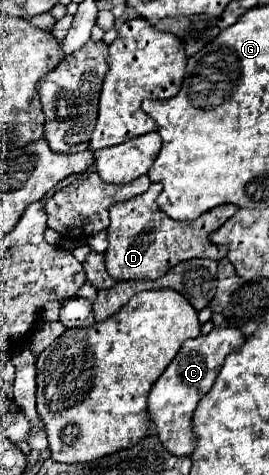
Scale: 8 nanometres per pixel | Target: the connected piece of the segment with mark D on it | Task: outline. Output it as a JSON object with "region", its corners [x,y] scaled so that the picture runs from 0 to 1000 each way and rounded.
{"region":[[[565,385],[558,398],[498,419],[476,419],[476,423],[454,423],[454,427],[431,427],[409,436],[409,478],[401,478],[401,507],[409,507],[409,520],[394,528],[394,571],[416,587],[431,592],[520,592],[520,587],[587,587],[602,579],[625,575],[625,566],[639,566],[647,558],[677,554],[677,549],[699,549],[699,545],[796,545],[796,549],[818,549],[825,541],[840,541],[840,520],[818,520],[818,516],[796,516],[773,495],[825,478],[877,444],[885,436],[877,432],[810,432],[781,444],[766,444],[758,453],[743,453],[736,461],[721,465],[699,465],[699,469],[677,469],[677,465],[647,465],[632,457],[617,457],[617,448],[602,448],[580,432],[580,415],[602,406],[602,389],[595,385]]]}

